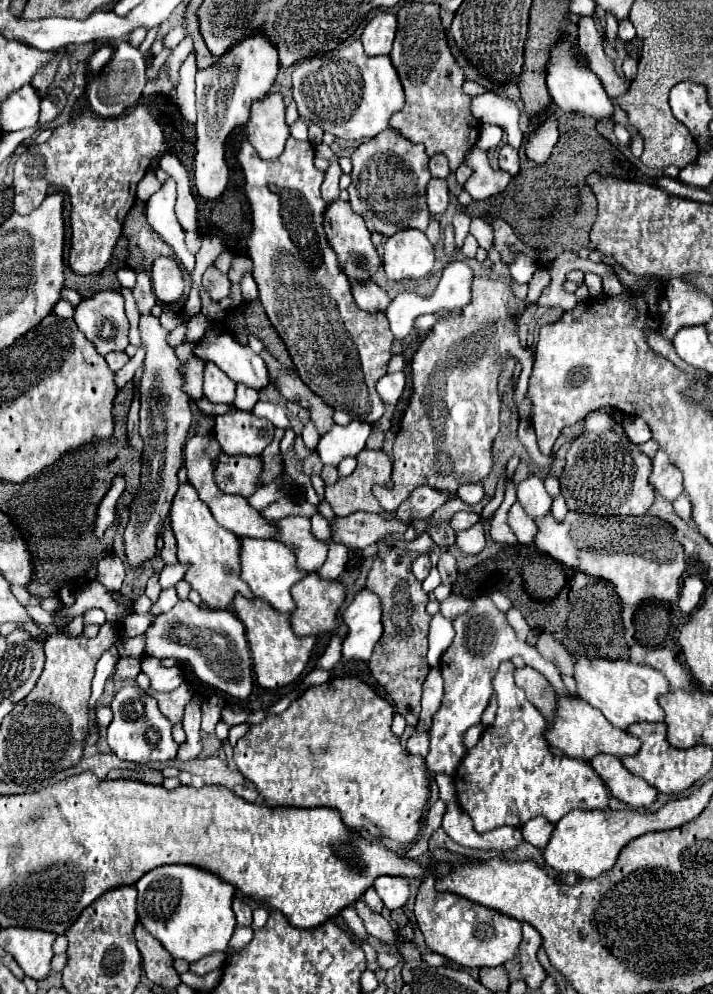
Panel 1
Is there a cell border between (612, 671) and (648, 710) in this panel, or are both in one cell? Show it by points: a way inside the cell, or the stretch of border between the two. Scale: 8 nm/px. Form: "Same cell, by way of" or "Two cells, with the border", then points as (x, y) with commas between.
Same cell, by way of (632, 698)

